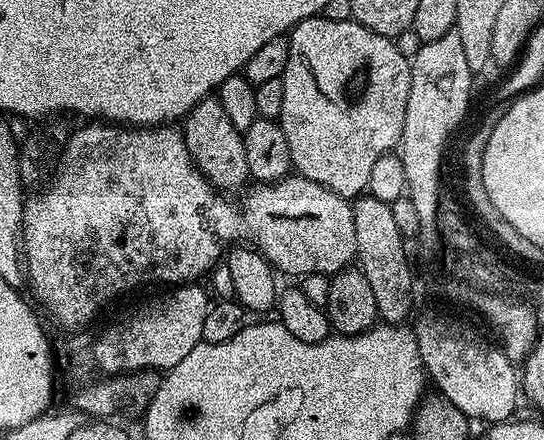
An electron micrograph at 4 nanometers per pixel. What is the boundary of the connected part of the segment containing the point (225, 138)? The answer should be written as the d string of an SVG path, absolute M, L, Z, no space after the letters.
M217 96L206 97L184 118L184 136L194 167L214 186L215 190L238 189L245 181L251 180L248 159L244 159L242 133L232 127Z

